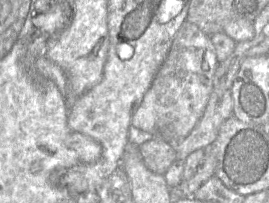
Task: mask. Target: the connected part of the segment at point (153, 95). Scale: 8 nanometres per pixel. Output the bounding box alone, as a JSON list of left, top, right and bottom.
[131,21,218,144]

